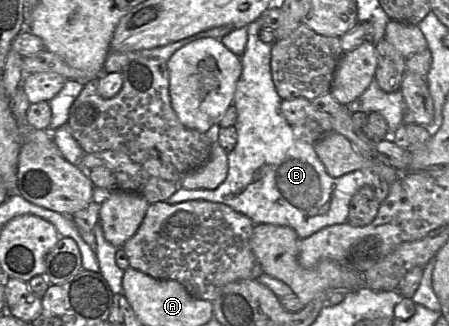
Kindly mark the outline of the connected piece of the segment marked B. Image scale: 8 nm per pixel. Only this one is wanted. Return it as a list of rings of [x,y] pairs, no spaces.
[[[261,19],[250,23],[247,27],[232,29],[222,39],[222,43],[241,58],[242,73],[236,85],[233,99],[238,116],[235,125],[238,140],[234,149],[228,153],[227,177],[217,188],[186,189],[179,185],[177,191],[166,200],[175,204],[187,200],[207,200],[226,204],[235,211],[246,215],[255,224],[267,223],[288,226],[294,229],[300,239],[305,239],[319,230],[334,224],[343,224],[348,220],[349,204],[353,195],[363,186],[377,187],[381,179],[369,169],[360,169],[346,173],[340,177],[331,177],[318,158],[314,145],[295,136],[280,105],[282,99],[278,95],[271,73],[272,44],[259,39],[259,31],[263,29]]]

